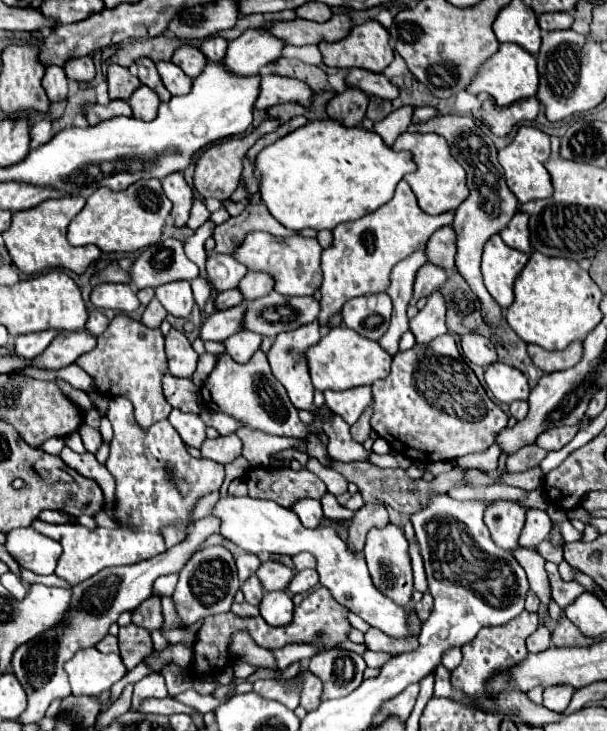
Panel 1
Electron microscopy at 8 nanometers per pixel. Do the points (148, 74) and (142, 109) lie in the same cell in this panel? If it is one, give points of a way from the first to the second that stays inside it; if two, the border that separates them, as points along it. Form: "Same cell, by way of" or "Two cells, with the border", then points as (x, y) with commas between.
Two cells, with the border (142, 84), (146, 85), (147, 87), (150, 87), (151, 89), (153, 89), (153, 91), (156, 91), (157, 95), (159, 96), (159, 99), (162, 102)

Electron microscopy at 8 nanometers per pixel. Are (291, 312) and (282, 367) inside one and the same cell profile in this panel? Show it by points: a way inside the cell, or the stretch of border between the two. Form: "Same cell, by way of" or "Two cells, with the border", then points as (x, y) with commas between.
Two cells, with the border (273, 339), (276, 338), (277, 335), (280, 335), (281, 333), (287, 331), (294, 331), (299, 327), (308, 325), (309, 323), (318, 320)

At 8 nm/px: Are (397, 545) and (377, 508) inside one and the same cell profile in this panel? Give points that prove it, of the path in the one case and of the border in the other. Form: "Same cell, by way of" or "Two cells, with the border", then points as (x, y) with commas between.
Two cells, with the border (363, 555), (367, 533), (372, 528), (383, 528), (385, 525), (387, 525), (387, 523), (390, 523)

